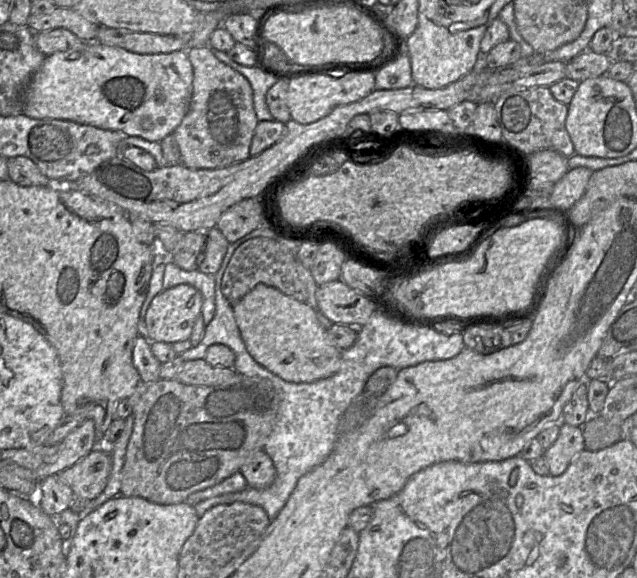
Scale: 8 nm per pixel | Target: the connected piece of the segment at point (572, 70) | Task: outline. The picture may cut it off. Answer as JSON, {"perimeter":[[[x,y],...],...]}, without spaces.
{"perimeter":[[[586,50],[566,63],[566,78],[581,82],[599,77],[605,75],[611,64],[607,54]]]}

